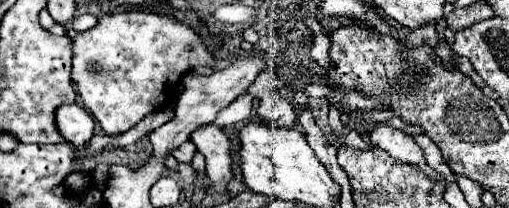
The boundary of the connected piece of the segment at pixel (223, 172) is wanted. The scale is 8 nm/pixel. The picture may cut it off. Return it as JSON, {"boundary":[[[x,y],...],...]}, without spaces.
{"boundary":[[[204,125],[192,133],[192,143],[206,157],[206,173],[218,191],[226,191],[226,183],[232,177],[230,143],[218,125]]]}

